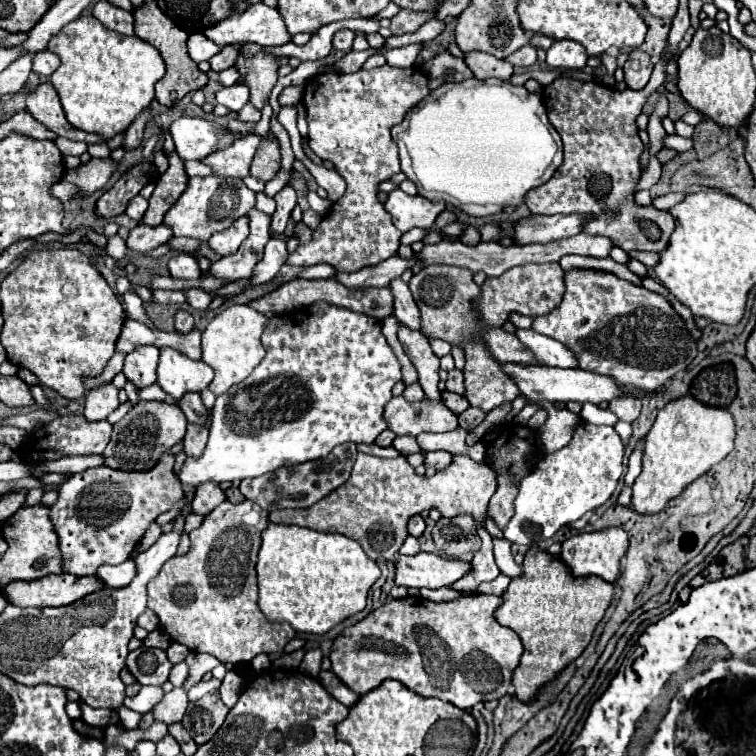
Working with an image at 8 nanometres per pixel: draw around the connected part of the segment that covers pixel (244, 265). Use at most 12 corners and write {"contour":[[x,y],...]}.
{"contour":[[252,208],[250,234],[234,256],[202,276],[220,282],[250,278],[270,240],[270,216]]}

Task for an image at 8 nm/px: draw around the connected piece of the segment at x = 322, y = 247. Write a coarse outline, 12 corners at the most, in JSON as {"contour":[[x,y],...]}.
{"contour":[[418,68],[324,72],[310,148],[346,192],[288,264],[356,272],[396,254],[378,202],[390,128],[430,94]]}

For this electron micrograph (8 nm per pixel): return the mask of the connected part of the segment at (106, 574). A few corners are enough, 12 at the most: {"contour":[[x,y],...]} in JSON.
{"contour":[[134,560],[98,568],[108,588],[122,588],[136,574]]}

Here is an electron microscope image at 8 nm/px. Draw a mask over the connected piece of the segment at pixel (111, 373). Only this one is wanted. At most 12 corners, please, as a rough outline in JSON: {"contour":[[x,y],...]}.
{"contour":[[114,352],[104,372],[86,380],[86,390],[110,382],[124,364],[124,352]]}

